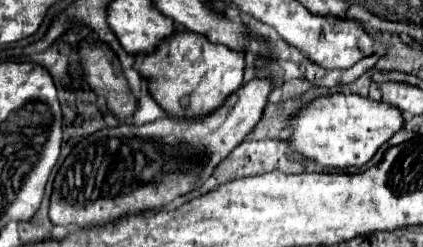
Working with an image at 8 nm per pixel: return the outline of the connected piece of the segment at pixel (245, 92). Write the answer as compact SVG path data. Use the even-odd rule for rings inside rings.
M254 78L244 84L236 94L232 94L214 114L200 120L168 120L160 118L144 126L120 124L116 128L102 128L82 142L78 142L54 178L54 188L50 196L50 222L54 226L76 224L80 228L92 224L104 224L116 220L124 214L134 214L150 208L162 208L174 198L184 196L200 188L214 172L214 168L246 138L254 124L262 118L272 84L268 80Z

